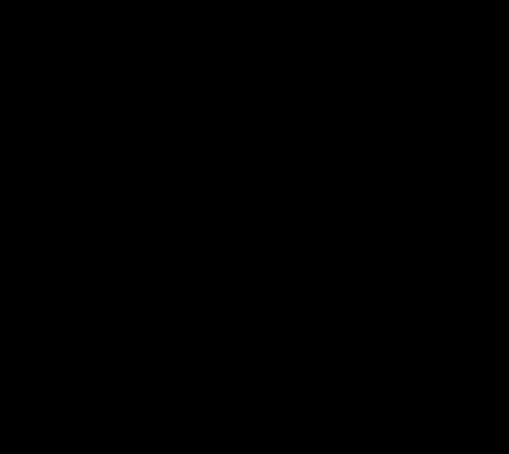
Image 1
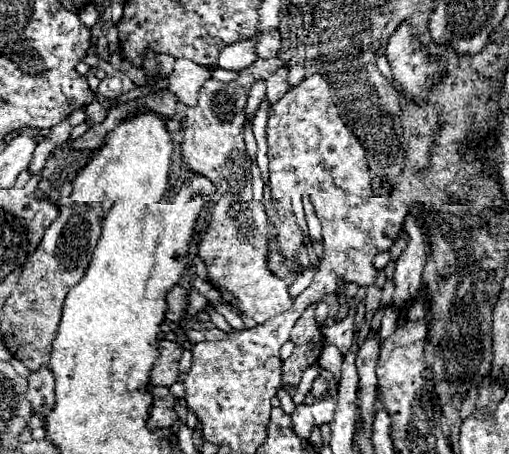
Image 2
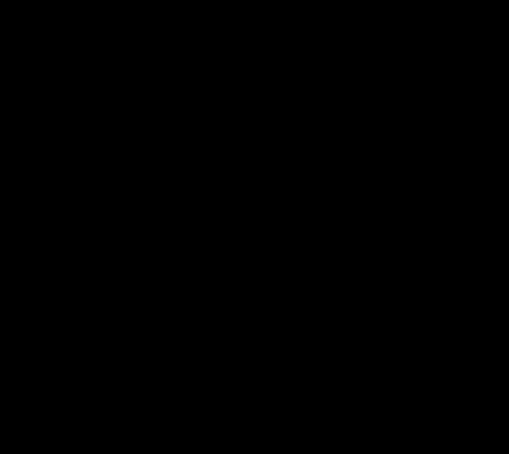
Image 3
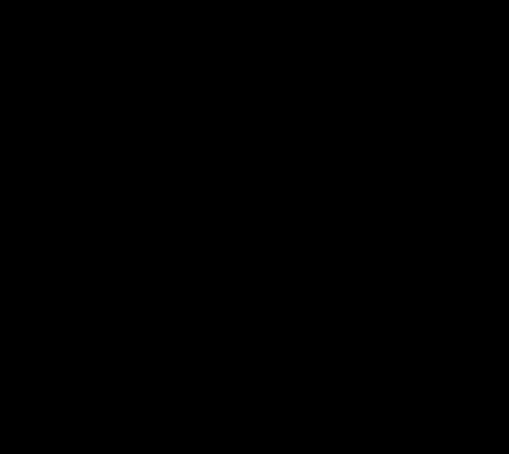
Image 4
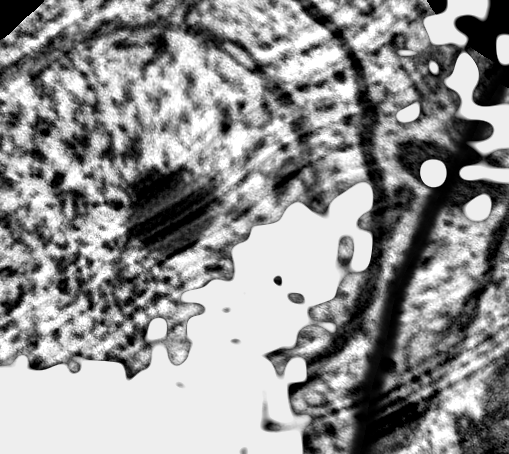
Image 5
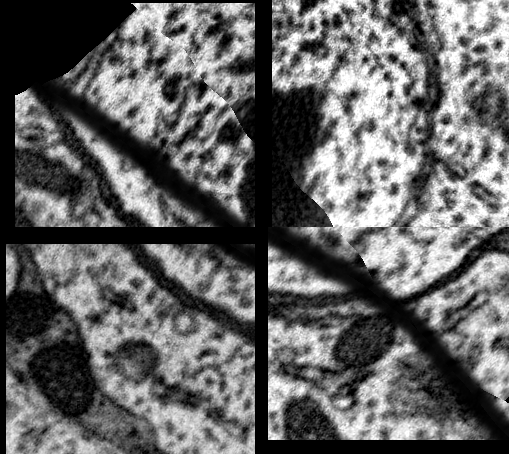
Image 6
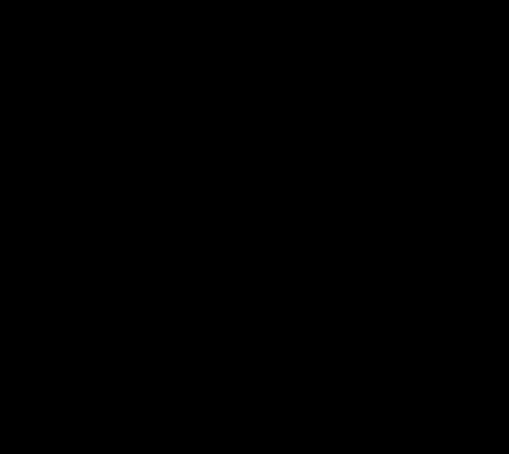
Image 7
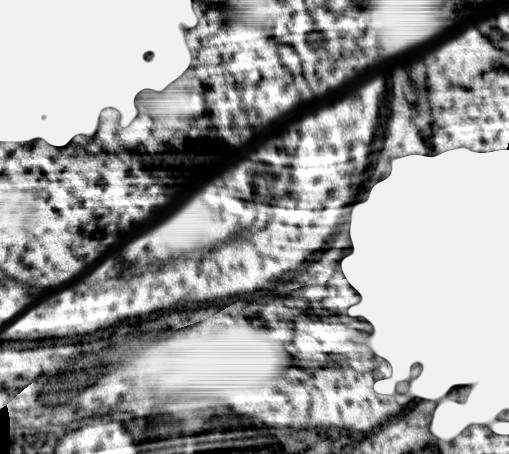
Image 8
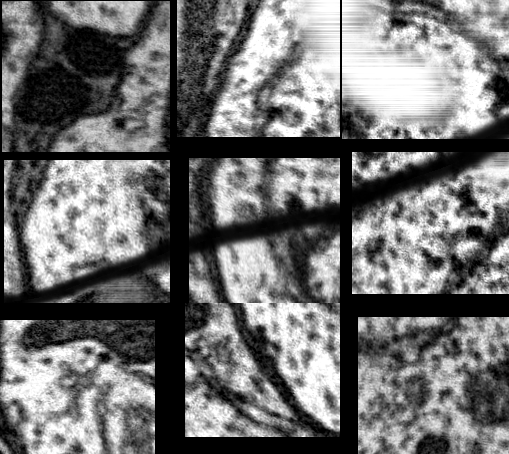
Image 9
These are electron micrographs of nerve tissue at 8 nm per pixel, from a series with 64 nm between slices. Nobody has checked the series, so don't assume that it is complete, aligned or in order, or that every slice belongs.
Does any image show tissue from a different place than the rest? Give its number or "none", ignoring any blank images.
2

